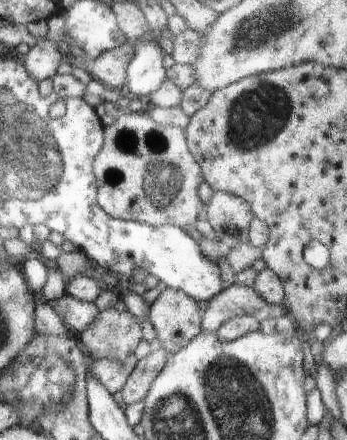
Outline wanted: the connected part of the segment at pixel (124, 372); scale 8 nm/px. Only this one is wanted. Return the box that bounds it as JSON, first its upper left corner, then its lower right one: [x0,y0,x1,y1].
[91,353,140,394]

